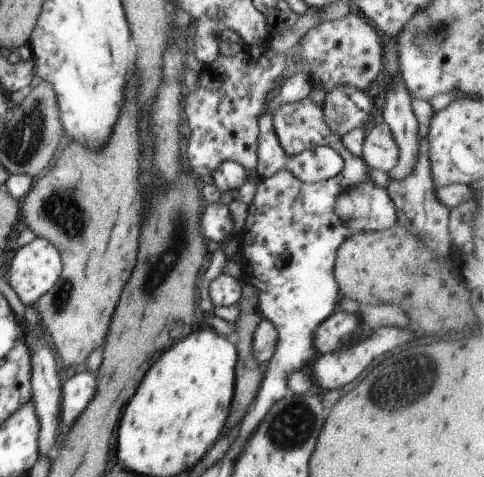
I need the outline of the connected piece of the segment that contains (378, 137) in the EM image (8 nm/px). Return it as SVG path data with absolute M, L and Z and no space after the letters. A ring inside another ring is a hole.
M380 122L368 132L362 145L361 157L370 168L384 172L390 172L398 164L400 150L388 124Z

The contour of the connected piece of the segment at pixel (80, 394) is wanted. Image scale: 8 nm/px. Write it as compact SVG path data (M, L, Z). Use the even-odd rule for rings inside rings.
M88 370L78 372L62 385L62 402L60 402L60 424L63 431L74 426L78 416L96 396L97 377Z

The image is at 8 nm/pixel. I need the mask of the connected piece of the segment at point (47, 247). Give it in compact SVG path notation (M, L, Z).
M44 237L16 247L7 282L24 306L35 304L43 294L56 284L62 272L58 250Z

